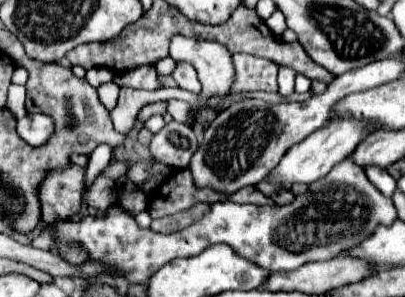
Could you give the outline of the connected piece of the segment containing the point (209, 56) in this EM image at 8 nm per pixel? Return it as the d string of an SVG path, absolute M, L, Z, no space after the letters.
M176 35L170 43L170 57L174 61L186 61L196 69L202 83L202 105L206 105L212 97L230 95L230 85L234 81L234 65L230 61L232 53L224 45Z

